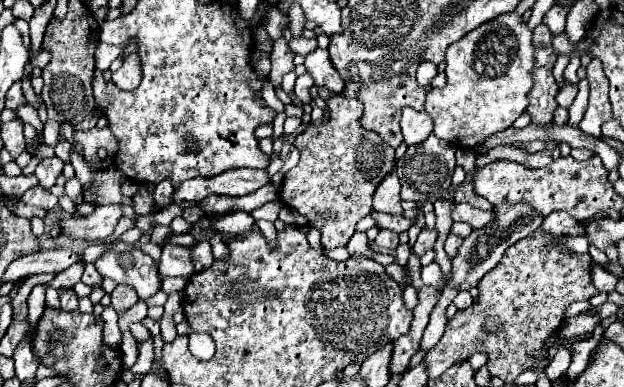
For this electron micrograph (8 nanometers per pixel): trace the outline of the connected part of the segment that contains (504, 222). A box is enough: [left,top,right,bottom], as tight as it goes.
[442,205,542,291]

